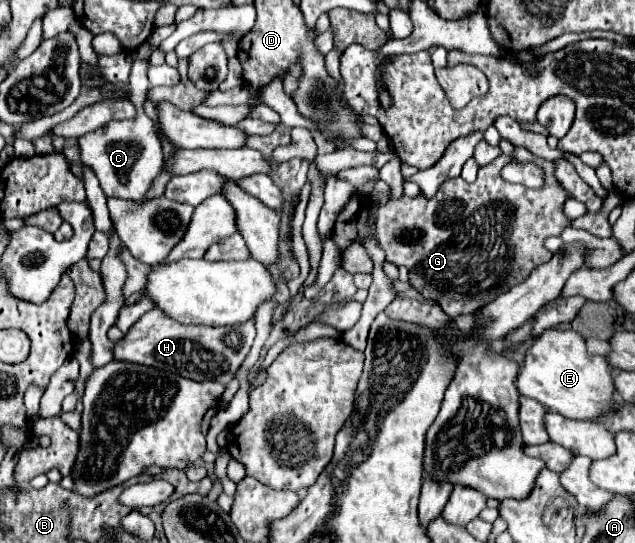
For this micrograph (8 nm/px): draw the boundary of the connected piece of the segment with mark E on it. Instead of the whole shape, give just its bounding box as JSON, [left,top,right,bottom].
[516,330,614,420]

